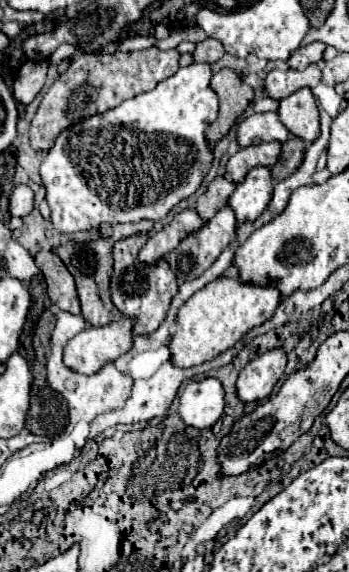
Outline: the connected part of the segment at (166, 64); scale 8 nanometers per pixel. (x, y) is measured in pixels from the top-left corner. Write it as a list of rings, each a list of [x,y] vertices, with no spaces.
[[[155,47],[133,51],[133,53],[113,53],[113,55],[87,55],[77,53],[69,69],[51,85],[51,89],[41,99],[41,105],[31,123],[31,147],[35,151],[49,151],[63,129],[83,121],[83,117],[93,117],[95,113],[105,113],[123,101],[151,91],[159,81],[171,77],[179,69],[177,51],[159,51]]]

